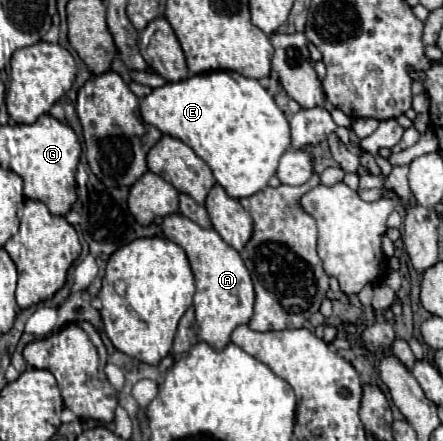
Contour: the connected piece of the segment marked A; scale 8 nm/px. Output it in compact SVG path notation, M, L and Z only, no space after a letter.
M183 214L165 216L161 228L169 240L173 240L185 250L195 274L196 292L193 308L195 308L197 338L201 342L211 344L215 350L225 348L231 332L239 324L247 324L253 316L255 292L249 270L245 268L239 252L233 250L229 244L225 244L213 228L201 228Z

